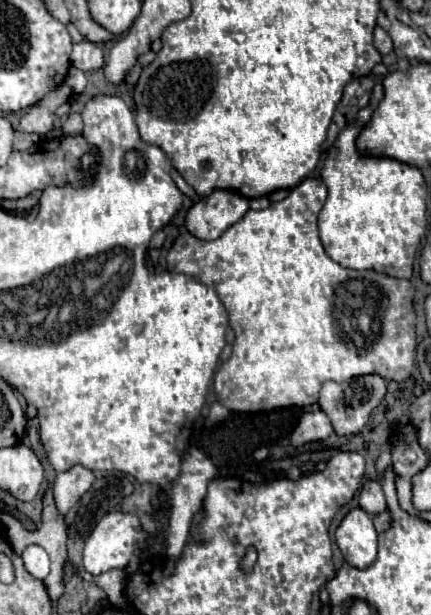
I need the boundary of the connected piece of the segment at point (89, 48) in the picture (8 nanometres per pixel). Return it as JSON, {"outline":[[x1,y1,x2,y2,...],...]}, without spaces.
{"outline":[[81,40,77,44,73,44,73,52,71,52,71,64,83,72,87,70,97,70,101,68,105,62,103,52,97,44,89,42,89,40]]}

